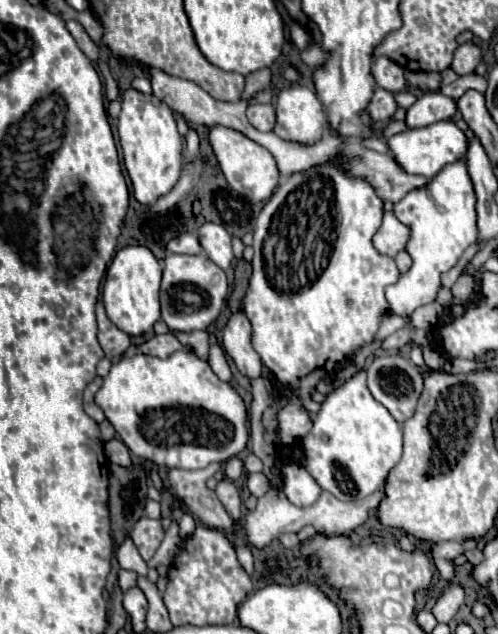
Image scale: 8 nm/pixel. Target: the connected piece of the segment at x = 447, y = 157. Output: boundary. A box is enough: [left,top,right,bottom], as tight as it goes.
[389,120,469,178]

